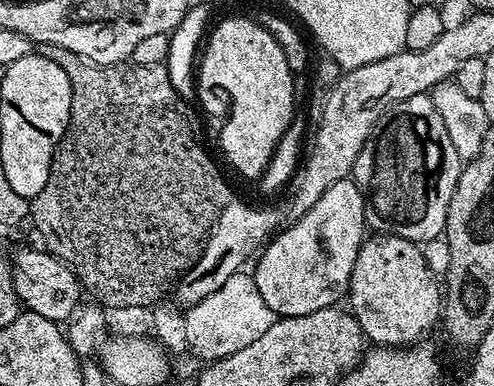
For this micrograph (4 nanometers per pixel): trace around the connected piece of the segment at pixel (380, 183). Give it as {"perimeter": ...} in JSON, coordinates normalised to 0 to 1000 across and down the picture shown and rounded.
{"perimeter":[[[806,295],[769,358],[749,347],[741,378],[733,378],[733,399],[725,399],[725,420],[713,435],[711,464],[721,469],[737,505],[737,567],[755,604],[822,617],[856,637],[870,622],[897,614],[907,539],[862,539],[846,378],[854,373],[842,373],[822,306]]]}

